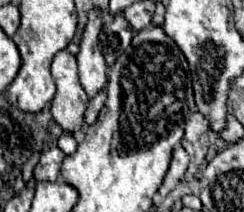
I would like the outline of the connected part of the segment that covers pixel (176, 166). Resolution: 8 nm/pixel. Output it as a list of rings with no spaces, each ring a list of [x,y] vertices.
[[[178,144],[178,146],[174,148],[172,162],[170,162],[170,168],[168,168],[168,172],[166,172],[166,178],[164,178],[162,186],[160,186],[160,194],[162,194],[162,196],[166,196],[168,192],[174,190],[174,186],[176,186],[176,184],[180,182],[180,178],[184,176],[186,168],[188,168],[188,154],[186,154],[186,150]]]

